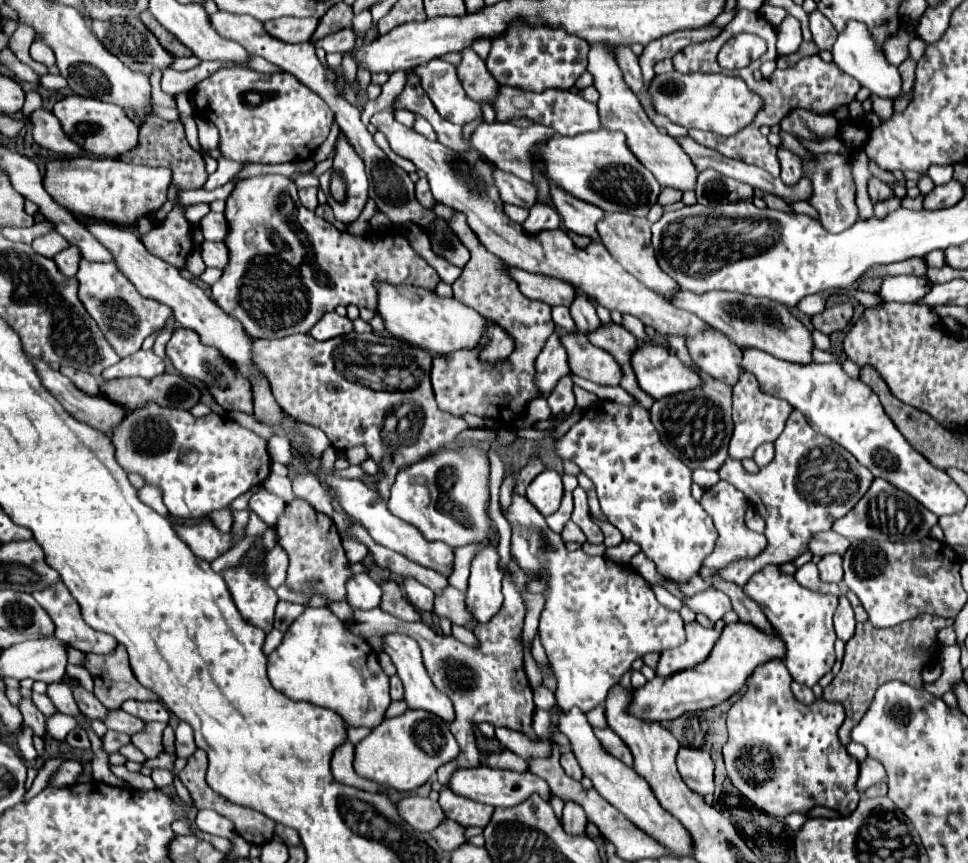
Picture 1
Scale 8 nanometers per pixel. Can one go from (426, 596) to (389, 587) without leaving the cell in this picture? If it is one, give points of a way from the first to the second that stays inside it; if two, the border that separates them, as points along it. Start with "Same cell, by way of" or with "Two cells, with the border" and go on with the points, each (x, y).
Two cells, with the border (399, 581), (401, 584), (401, 588), (403, 589), (403, 594), (405, 594), (406, 596), (406, 599), (417, 610), (419, 610), (419, 612), (423, 614)

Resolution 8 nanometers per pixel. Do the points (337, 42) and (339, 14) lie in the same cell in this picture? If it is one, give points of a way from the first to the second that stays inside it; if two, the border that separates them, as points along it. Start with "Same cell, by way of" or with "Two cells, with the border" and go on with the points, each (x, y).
Two cells, with the border (316, 39), (323, 39), (324, 37), (326, 37), (326, 35), (337, 33), (342, 29), (353, 28)

